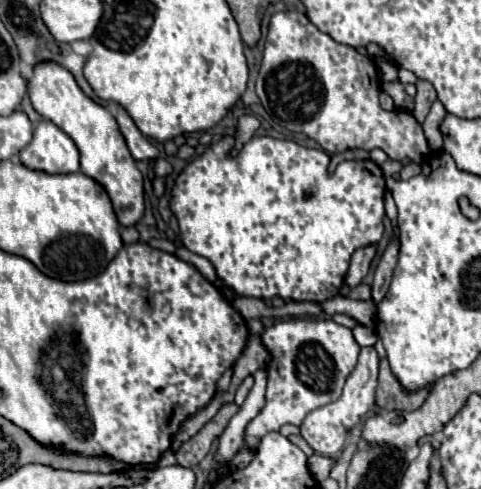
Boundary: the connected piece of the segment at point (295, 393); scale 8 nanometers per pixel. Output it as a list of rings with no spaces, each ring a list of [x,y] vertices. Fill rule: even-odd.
[[[321,318],[281,320],[269,326],[261,340],[271,354],[267,364],[267,404],[257,418],[249,422],[245,444],[231,460],[233,468],[245,468],[253,460],[253,450],[265,434],[279,430],[283,424],[299,426],[311,410],[337,400],[361,350],[351,328]]]

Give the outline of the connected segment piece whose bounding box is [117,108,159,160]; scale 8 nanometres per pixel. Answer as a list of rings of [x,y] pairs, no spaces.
[[[119,108],[119,112],[117,112],[117,122],[119,122],[119,128],[121,128],[135,160],[155,160],[159,156],[157,148],[139,132],[135,122],[123,108]]]

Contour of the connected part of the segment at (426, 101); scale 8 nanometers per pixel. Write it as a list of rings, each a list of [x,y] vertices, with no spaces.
[[[417,80],[417,94],[413,98],[415,102],[415,108],[411,110],[411,114],[417,118],[417,120],[423,120],[431,108],[431,104],[437,100],[437,94],[435,94],[435,88],[427,82],[427,80]]]

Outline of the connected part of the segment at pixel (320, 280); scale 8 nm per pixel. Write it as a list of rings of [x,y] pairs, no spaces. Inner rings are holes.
[[[253,136],[241,150],[237,156],[231,156],[231,148],[233,148],[233,138],[221,138],[217,144],[209,146],[199,158],[195,158],[193,162],[187,164],[187,168],[181,172],[181,176],[175,182],[173,188],[173,198],[171,198],[171,210],[177,216],[179,222],[179,230],[181,230],[181,240],[185,244],[187,250],[207,258],[215,272],[217,278],[223,280],[225,284],[219,284],[217,288],[223,290],[223,294],[233,300],[239,296],[251,296],[251,298],[291,298],[291,300],[309,300],[309,302],[325,302],[333,296],[339,294],[347,268],[349,268],[349,260],[351,254],[367,244],[375,244],[381,240],[383,234],[383,216],[385,216],[385,208],[383,208],[383,194],[385,194],[385,176],[381,172],[381,168],[371,162],[371,160],[363,160],[363,162],[341,162],[333,174],[329,174],[329,156],[323,150],[311,150],[311,148],[303,148],[297,142],[291,140],[277,140],[271,136]]]

